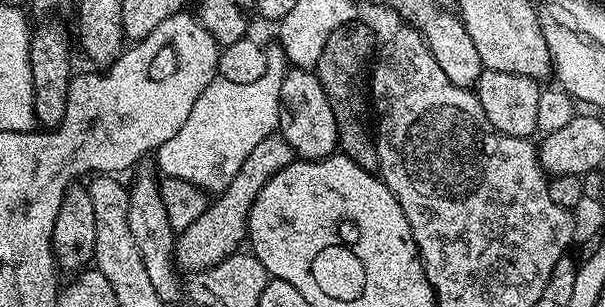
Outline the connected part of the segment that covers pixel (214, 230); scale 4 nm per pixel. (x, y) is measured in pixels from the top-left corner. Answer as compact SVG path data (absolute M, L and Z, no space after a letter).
M278 133L262 137L262 142L254 145L250 157L242 161L242 169L234 173L234 181L230 181L226 190L219 192L209 202L208 208L204 210L202 217L198 217L198 221L194 221L194 225L176 235L174 258L177 268L181 272L189 271L189 273L204 271L207 267L218 265L218 261L237 254L243 248L240 246L245 246L248 238L250 209L258 193L262 193L262 185L266 185L266 181L270 181L274 173L286 169L286 165L293 163L296 158L294 149L290 149L288 142Z

